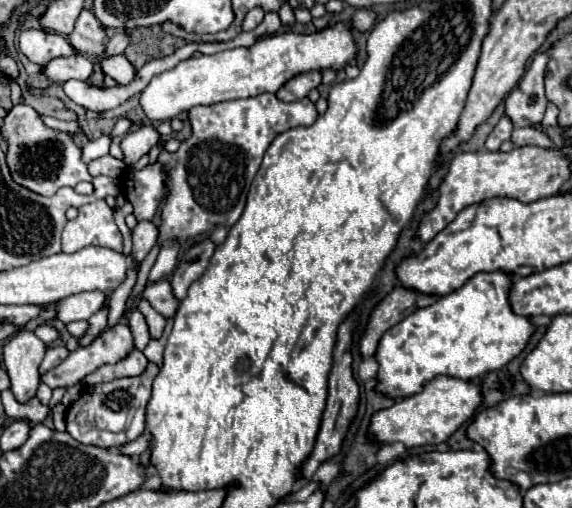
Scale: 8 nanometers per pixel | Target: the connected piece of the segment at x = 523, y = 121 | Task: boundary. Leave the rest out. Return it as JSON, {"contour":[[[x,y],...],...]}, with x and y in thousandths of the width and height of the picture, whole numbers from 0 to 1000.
{"contour":[[[937,104],[927,136],[916,144],[909,163],[885,191],[885,230],[899,250],[930,250],[948,238],[958,195],[951,187],[951,136],[958,124],[955,104]]]}

